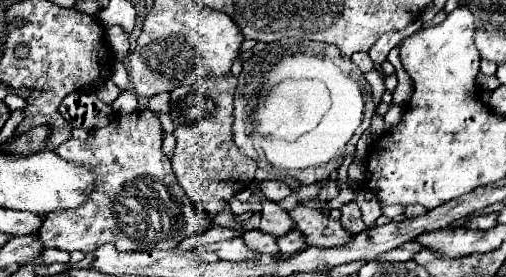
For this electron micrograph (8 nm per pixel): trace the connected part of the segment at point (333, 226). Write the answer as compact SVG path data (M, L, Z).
M297 204L289 216L295 220L297 230L303 232L307 238L307 244L319 246L319 248L335 248L345 246L353 238L339 222L333 222L331 218L325 218L323 212L313 210L305 204Z

